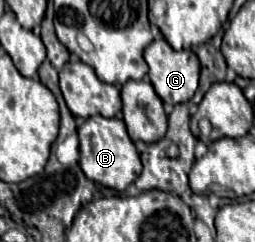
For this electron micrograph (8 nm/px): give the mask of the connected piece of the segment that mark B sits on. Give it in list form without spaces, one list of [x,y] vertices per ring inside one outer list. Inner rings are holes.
[[[93,115],[85,119],[85,123],[77,129],[77,133],[81,143],[79,165],[89,181],[101,183],[103,187],[109,187],[115,191],[125,191],[127,185],[137,179],[137,175],[141,173],[141,159],[121,119],[115,119],[115,117],[107,119],[101,115]]]

